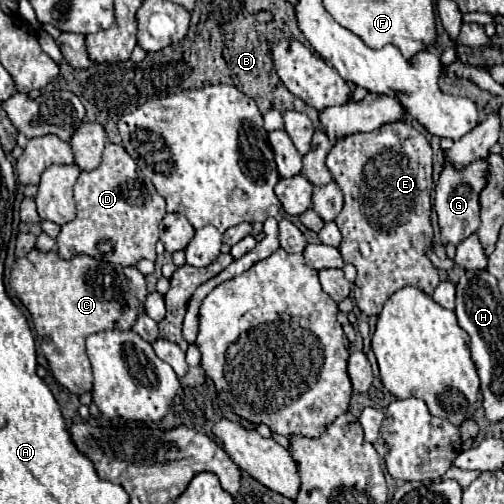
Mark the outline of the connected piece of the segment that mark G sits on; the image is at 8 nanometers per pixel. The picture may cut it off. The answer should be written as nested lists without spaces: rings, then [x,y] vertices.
[[[447,158],[443,162],[439,182],[435,186],[435,210],[439,216],[441,240],[443,244],[459,244],[467,236],[475,234],[479,228],[479,194],[487,184],[487,160],[477,158],[475,162],[467,164],[465,168],[453,168]]]

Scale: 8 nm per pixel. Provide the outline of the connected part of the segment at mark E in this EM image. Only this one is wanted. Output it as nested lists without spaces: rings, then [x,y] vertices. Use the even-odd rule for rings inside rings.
[[[405,120],[383,124],[373,132],[359,132],[343,136],[335,142],[327,154],[327,168],[333,174],[333,180],[345,194],[345,206],[335,218],[343,240],[339,252],[343,262],[349,262],[357,268],[355,280],[355,302],[365,316],[379,316],[385,300],[403,286],[417,286],[425,294],[433,294],[439,284],[439,272],[427,258],[427,250],[433,246],[433,226],[431,226],[431,146],[427,138],[415,130]],[[367,242],[369,252],[361,250],[361,244]]]

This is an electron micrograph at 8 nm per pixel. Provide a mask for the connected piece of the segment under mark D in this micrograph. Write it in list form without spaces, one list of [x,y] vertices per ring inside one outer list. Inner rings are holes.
[[[107,144],[99,168],[81,172],[75,184],[75,202],[75,220],[63,224],[57,236],[61,258],[71,260],[77,254],[87,254],[95,260],[121,266],[135,266],[143,258],[155,262],[159,222],[167,214],[165,200],[123,146]]]

